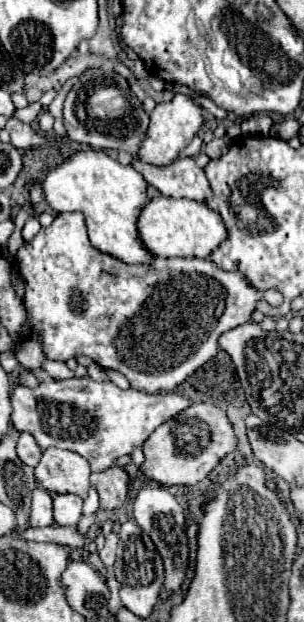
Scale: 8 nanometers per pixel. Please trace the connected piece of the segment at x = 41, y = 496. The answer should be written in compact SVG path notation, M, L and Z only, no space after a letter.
M43 488L33 490L31 502L31 526L51 526L53 524L53 506L51 496Z

